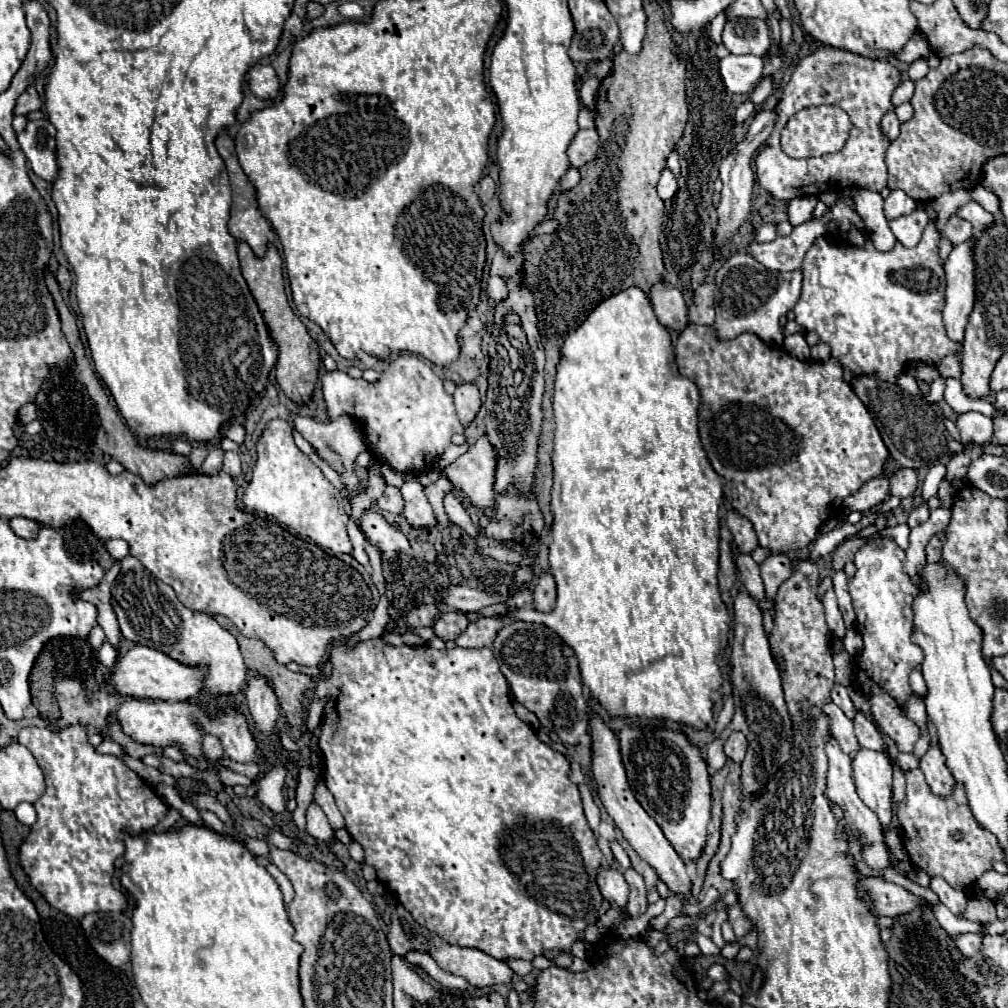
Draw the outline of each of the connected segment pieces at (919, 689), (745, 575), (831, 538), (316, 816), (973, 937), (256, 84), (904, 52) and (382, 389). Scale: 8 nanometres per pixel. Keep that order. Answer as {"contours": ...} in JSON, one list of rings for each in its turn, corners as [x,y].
{"contours":[[[[913,670],[909,674],[909,686],[911,686],[911,694],[925,696],[925,680],[923,680],[923,674],[919,670]]],[[[737,552],[735,556],[735,564],[739,568],[739,574],[743,578],[743,584],[749,592],[749,596],[759,604],[761,610],[769,610],[771,616],[775,616],[775,608],[773,608],[773,602],[767,598],[765,594],[765,588],[763,588],[763,580],[759,576],[759,566],[755,564],[755,560],[743,552]]],[[[867,514],[864,515],[857,524],[843,524],[839,530],[833,530],[833,532],[829,532],[829,534],[821,534],[821,536],[815,540],[815,544],[809,548],[805,560],[815,562],[815,560],[831,554],[847,536],[857,534],[863,528],[873,525],[875,520],[876,514]]],[[[311,802],[309,808],[307,808],[307,832],[313,838],[323,840],[323,842],[327,842],[333,836],[333,830],[331,830],[331,826],[327,822],[325,812],[321,812],[321,808],[317,808],[315,802]]],[[[963,934],[963,936],[957,936],[957,938],[955,938],[955,944],[957,944],[957,948],[959,948],[965,956],[973,956],[975,952],[979,952],[979,950],[983,948],[981,936],[977,936],[977,934]]],[[[255,64],[249,70],[249,86],[257,98],[275,100],[279,94],[279,78],[271,64]]],[[[915,32],[915,34],[907,40],[907,44],[905,44],[897,54],[893,54],[893,58],[911,64],[911,62],[915,62],[915,60],[919,60],[919,58],[929,58],[931,54],[933,54],[933,50],[929,48],[929,42],[925,40],[925,34],[923,34],[923,32]]],[[[399,356],[393,360],[375,384],[369,384],[363,378],[355,380],[341,370],[327,372],[321,378],[321,390],[329,418],[337,418],[341,412],[357,418],[361,432],[365,432],[369,452],[401,472],[419,476],[431,470],[437,456],[451,444],[451,436],[463,432],[453,398],[445,392],[443,380],[429,364],[415,356]]]]}

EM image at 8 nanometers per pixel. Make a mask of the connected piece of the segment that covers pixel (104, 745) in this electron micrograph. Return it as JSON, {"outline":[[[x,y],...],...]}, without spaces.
{"outline":[[[103,738],[103,742],[95,750],[101,752],[101,754],[113,754],[113,756],[119,756],[119,758],[123,756],[123,748],[111,738]]]}

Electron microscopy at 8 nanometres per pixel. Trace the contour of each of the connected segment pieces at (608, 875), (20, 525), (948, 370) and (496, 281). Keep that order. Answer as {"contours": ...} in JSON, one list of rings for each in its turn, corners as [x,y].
{"contours":[[[[599,868],[597,884],[599,884],[599,890],[601,890],[603,898],[609,904],[615,904],[619,908],[625,908],[625,904],[629,900],[629,886],[627,886],[627,882],[625,882],[625,878],[621,876],[619,870]]],[[[13,518],[9,522],[9,526],[13,528],[13,532],[17,536],[21,536],[25,540],[33,540],[39,534],[39,530],[41,530],[41,524],[35,522],[35,520],[29,520],[29,518]]],[[[949,354],[945,356],[945,360],[941,360],[941,364],[937,364],[937,370],[943,378],[951,376],[951,378],[959,378],[961,376],[961,366],[959,366],[959,358]]],[[[491,276],[489,282],[487,282],[487,294],[495,300],[495,302],[501,302],[507,298],[509,290],[505,286],[505,280],[501,276]]]]}

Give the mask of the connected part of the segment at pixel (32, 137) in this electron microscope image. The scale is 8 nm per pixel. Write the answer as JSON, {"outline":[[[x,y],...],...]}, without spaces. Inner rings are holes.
{"outline":[[[31,120],[25,130],[17,134],[23,154],[29,160],[31,170],[47,180],[55,182],[59,174],[57,164],[57,142],[55,142],[55,126],[49,120]]]}

